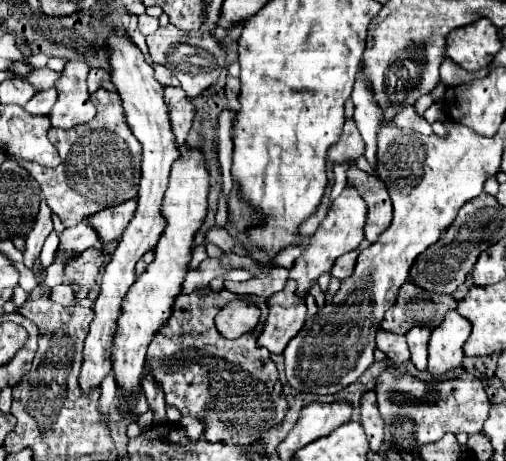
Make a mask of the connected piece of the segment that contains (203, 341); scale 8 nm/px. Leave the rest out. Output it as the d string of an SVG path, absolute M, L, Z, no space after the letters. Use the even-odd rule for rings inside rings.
M206 287L196 289L190 295L178 295L172 315L148 345L146 361L154 379L164 389L166 403L176 405L182 415L192 415L204 421L206 437L210 441L224 439L236 445L250 445L262 435L262 431L282 423L288 405L280 393L278 373L276 365L270 361L270 353L258 347L258 331L254 329L240 339L230 341L216 329L214 317L226 303L230 303L230 293L226 289L216 293ZM208 349L212 351L210 373L204 371L208 369ZM228 365L238 365L238 369L226 369ZM238 409L244 409L242 425L228 421Z

